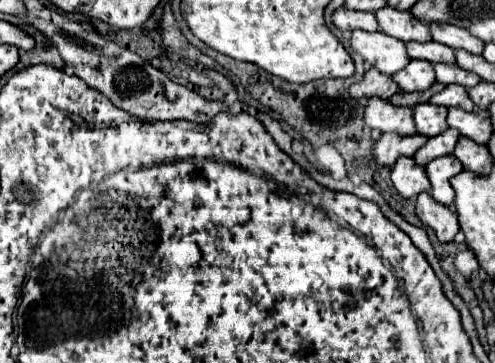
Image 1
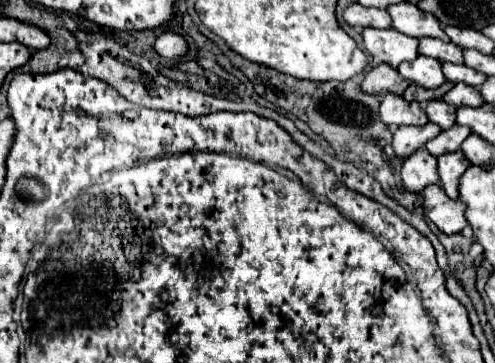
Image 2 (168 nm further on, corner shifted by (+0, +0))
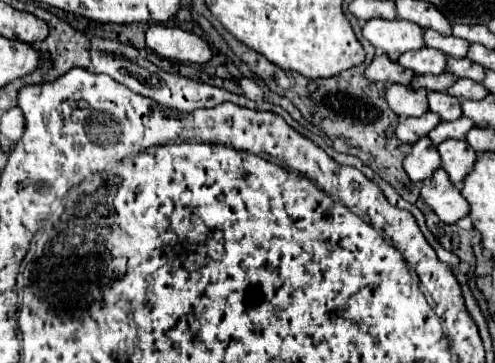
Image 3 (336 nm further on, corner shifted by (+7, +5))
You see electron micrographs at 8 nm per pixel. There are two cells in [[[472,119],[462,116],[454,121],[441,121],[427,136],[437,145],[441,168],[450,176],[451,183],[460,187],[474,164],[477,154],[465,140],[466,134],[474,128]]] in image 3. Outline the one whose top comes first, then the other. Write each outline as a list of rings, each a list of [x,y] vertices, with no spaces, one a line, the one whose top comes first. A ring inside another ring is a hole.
[[[462,116],[454,121],[441,121],[427,136],[432,139],[434,145],[447,141],[447,139],[465,140],[466,134],[474,128],[472,119]]]
[[[447,139],[437,146],[441,158],[441,168],[450,176],[451,183],[460,187],[474,164],[477,154],[466,140]]]

